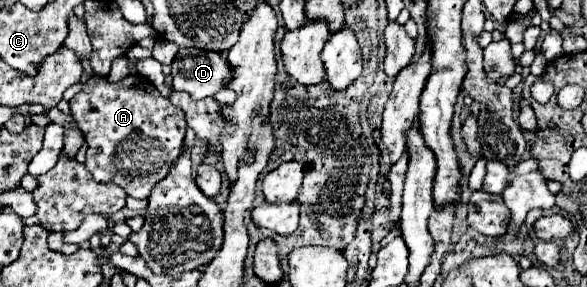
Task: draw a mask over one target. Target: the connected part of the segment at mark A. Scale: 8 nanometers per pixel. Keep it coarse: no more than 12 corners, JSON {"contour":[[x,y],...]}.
{"contour":[[142,75],[70,99],[86,169],[148,199],[186,119]]}

